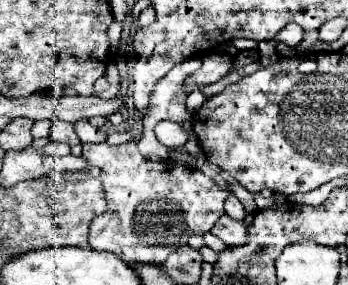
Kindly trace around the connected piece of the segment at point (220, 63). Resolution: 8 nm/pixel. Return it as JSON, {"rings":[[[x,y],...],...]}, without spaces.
{"rings":[[[208,54],[202,58],[202,68],[196,70],[194,74],[190,74],[184,80],[184,92],[186,96],[194,90],[194,88],[204,88],[206,84],[214,84],[218,82],[222,76],[228,74],[228,70],[232,68],[232,56],[224,54],[224,58],[218,58],[214,54]]]}

